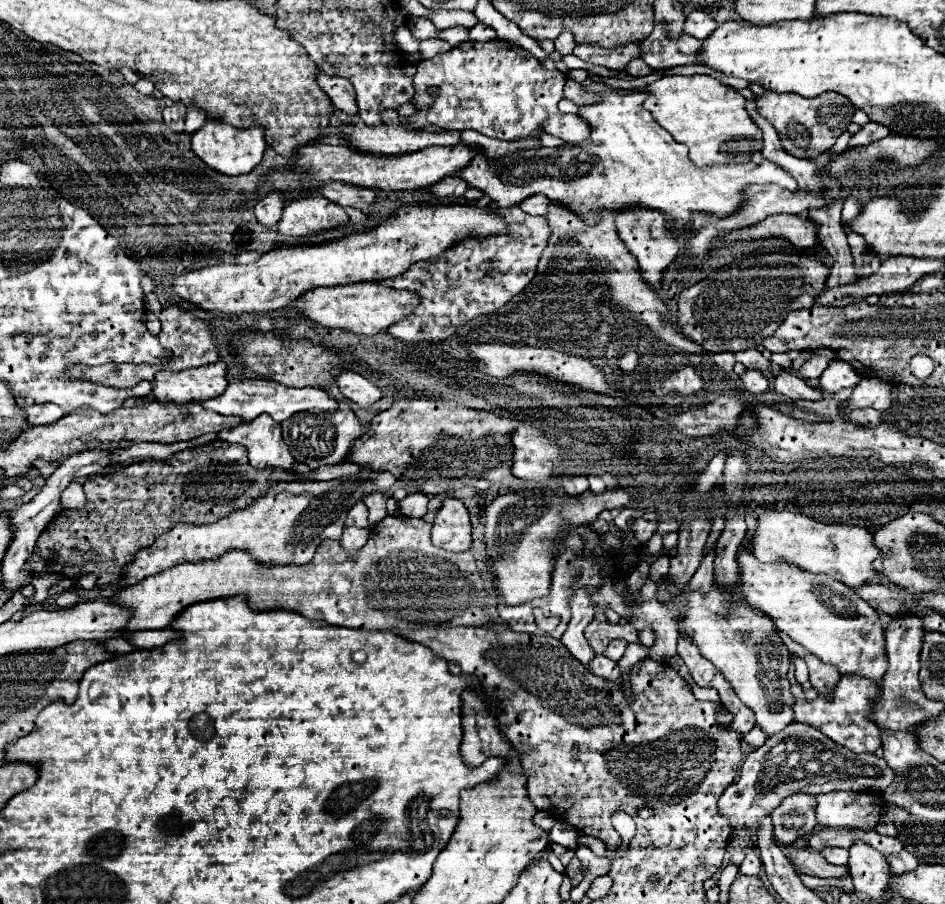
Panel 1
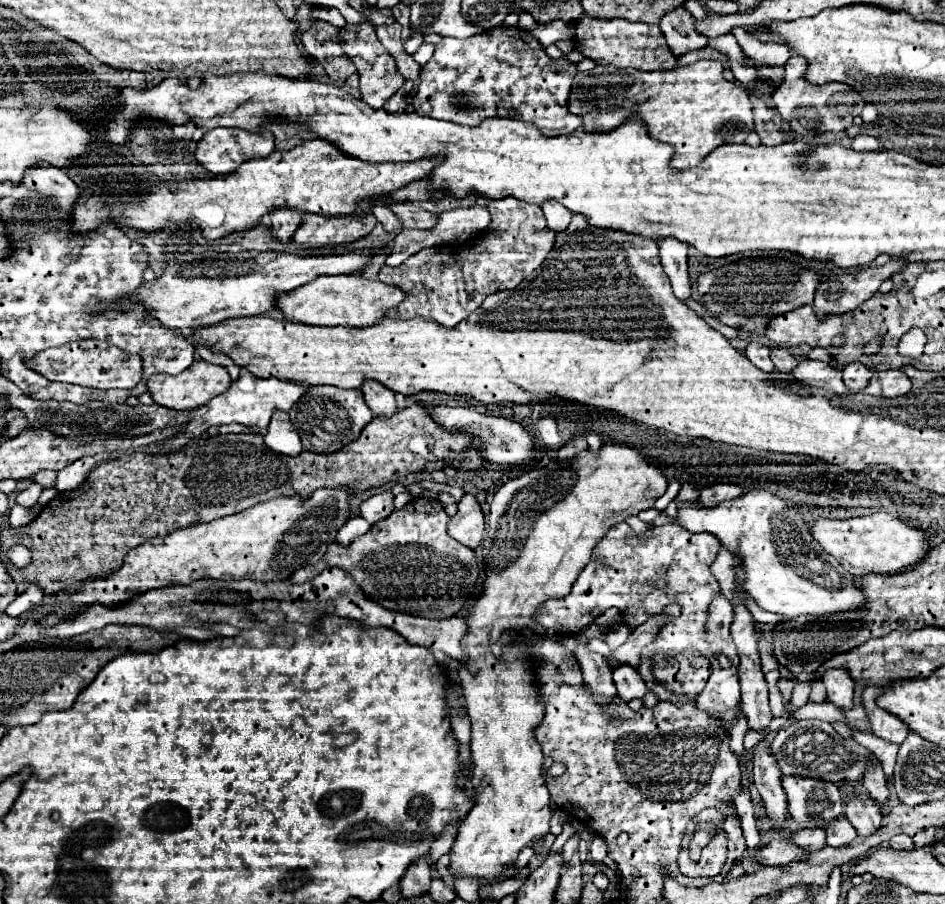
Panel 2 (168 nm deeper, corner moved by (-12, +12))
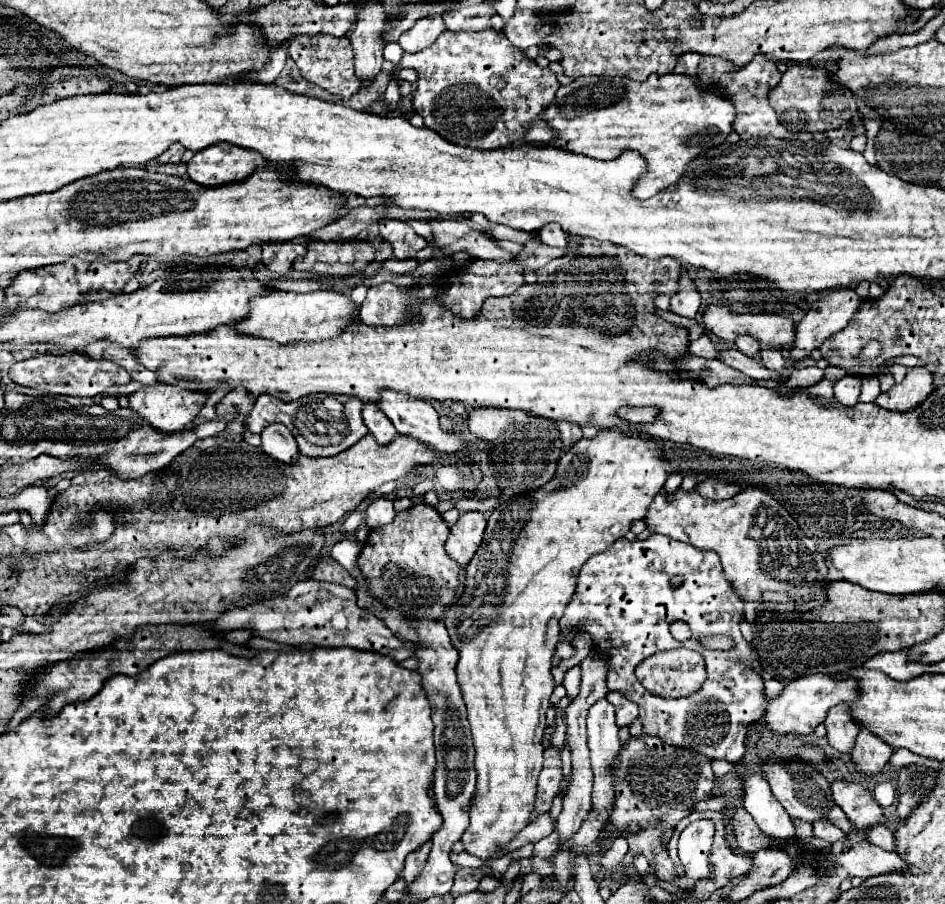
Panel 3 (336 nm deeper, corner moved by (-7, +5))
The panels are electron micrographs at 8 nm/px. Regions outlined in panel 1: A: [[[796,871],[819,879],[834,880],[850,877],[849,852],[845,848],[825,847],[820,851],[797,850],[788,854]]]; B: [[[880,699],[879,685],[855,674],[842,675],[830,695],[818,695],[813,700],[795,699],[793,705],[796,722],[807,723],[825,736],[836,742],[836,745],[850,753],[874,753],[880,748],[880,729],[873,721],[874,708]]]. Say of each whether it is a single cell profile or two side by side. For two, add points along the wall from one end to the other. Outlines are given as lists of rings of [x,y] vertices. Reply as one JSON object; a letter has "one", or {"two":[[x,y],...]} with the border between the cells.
{"A":{"two":[[820,851],[822,856],[829,862],[847,865]]},"B":"one"}

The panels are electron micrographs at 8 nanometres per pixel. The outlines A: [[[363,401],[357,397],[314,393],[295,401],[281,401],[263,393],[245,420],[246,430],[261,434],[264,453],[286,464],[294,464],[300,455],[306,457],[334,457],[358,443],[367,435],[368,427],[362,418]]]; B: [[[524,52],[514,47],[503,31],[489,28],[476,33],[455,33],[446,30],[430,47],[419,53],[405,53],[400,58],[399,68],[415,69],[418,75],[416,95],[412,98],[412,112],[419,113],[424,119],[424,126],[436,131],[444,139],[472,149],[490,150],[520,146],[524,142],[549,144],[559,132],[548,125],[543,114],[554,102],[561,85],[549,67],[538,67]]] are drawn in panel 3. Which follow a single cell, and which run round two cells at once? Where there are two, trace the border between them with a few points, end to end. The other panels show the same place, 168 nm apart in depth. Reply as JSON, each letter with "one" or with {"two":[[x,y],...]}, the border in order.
{"A":{"two":[[261,433],[269,423],[281,422],[295,439],[298,451],[301,454]]},"B":"one"}

